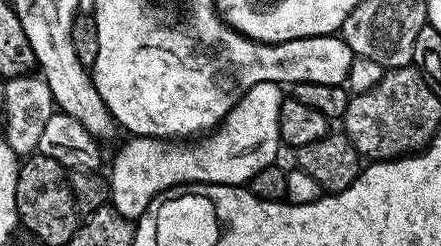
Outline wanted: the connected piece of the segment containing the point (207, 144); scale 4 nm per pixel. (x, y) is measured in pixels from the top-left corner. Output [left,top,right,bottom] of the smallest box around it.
[108,80,284,220]

